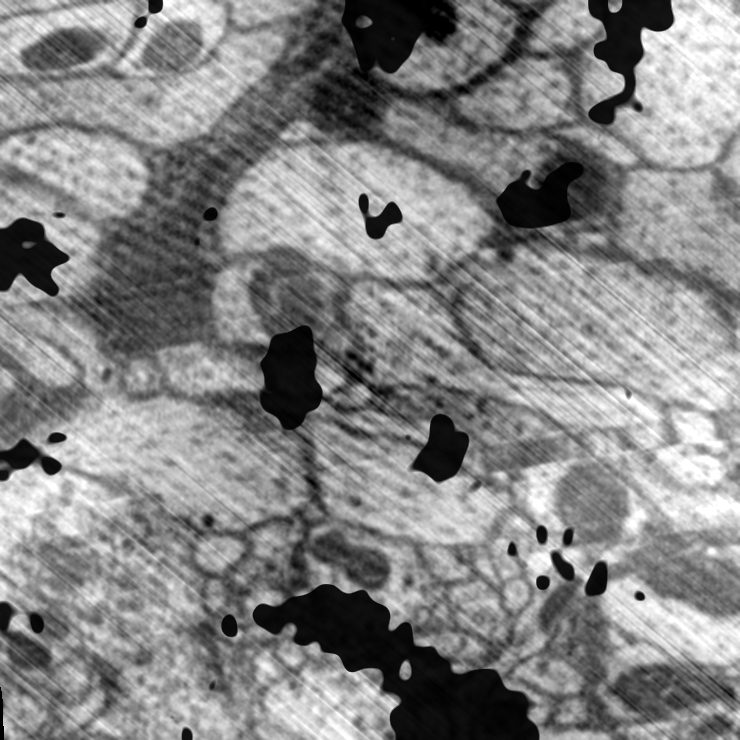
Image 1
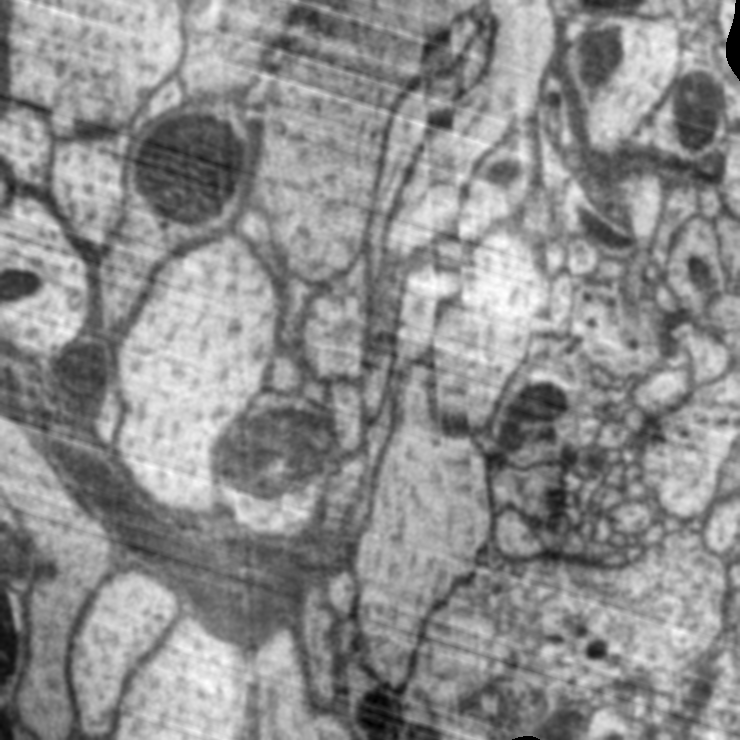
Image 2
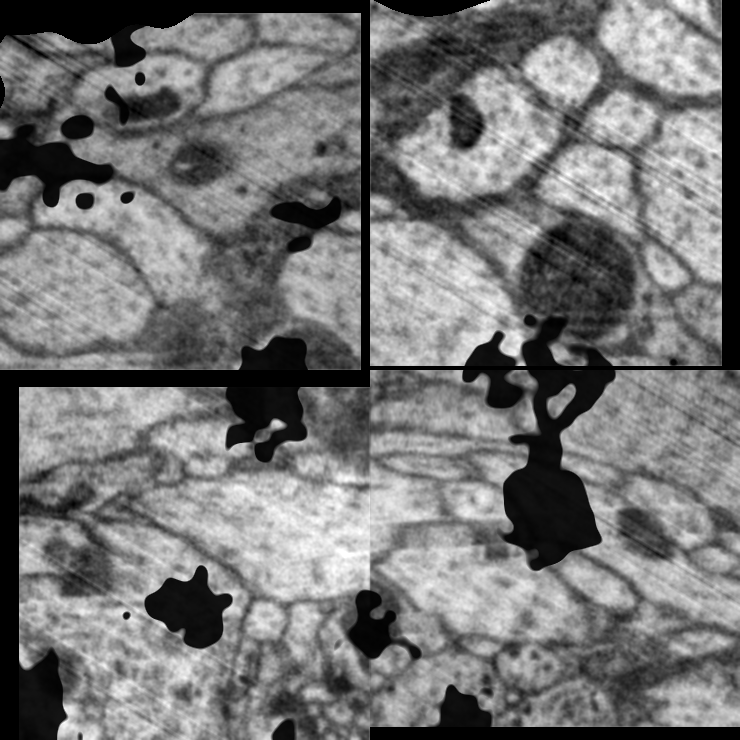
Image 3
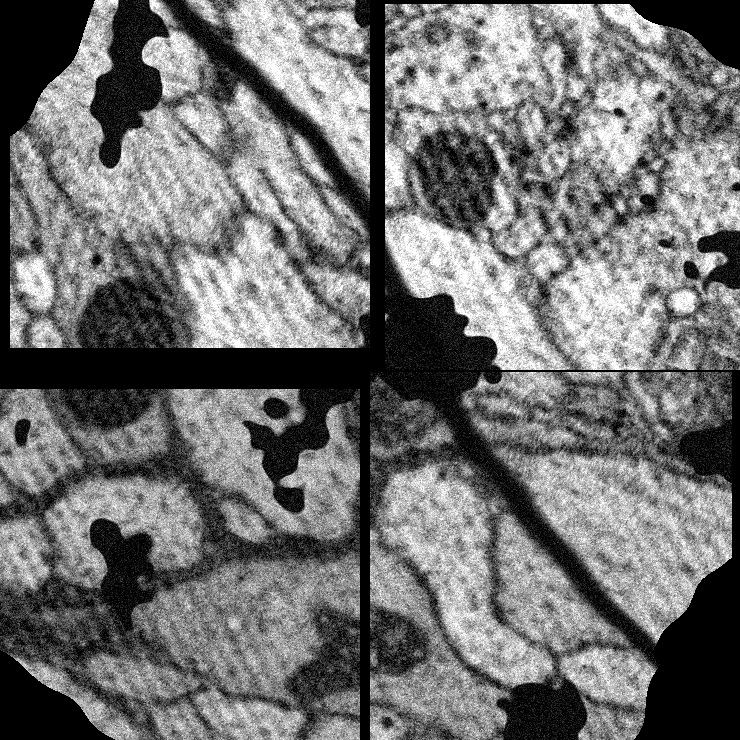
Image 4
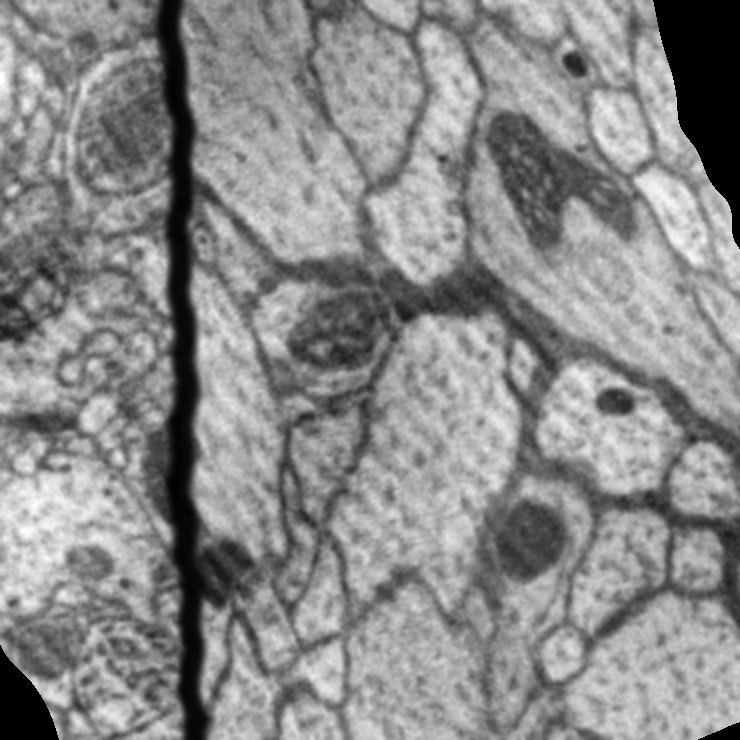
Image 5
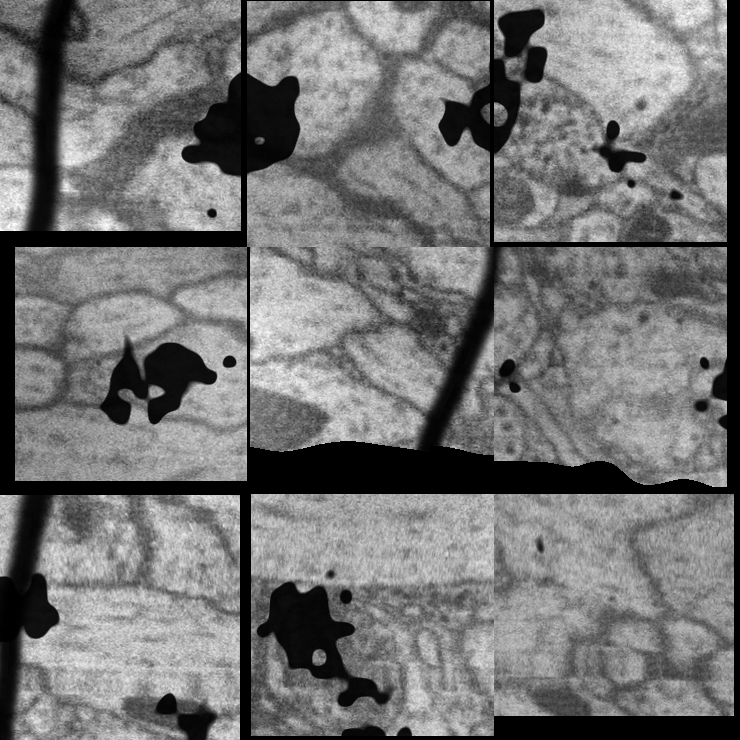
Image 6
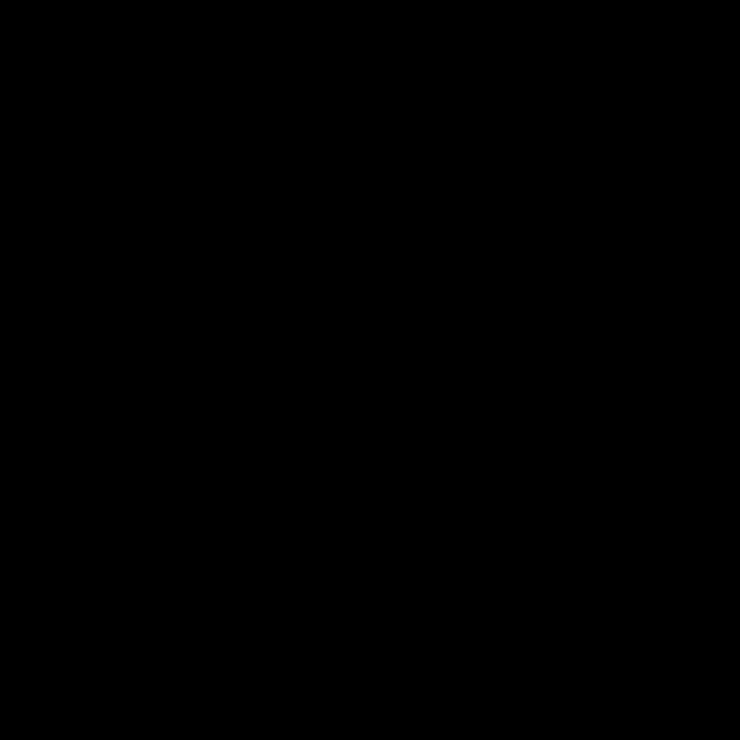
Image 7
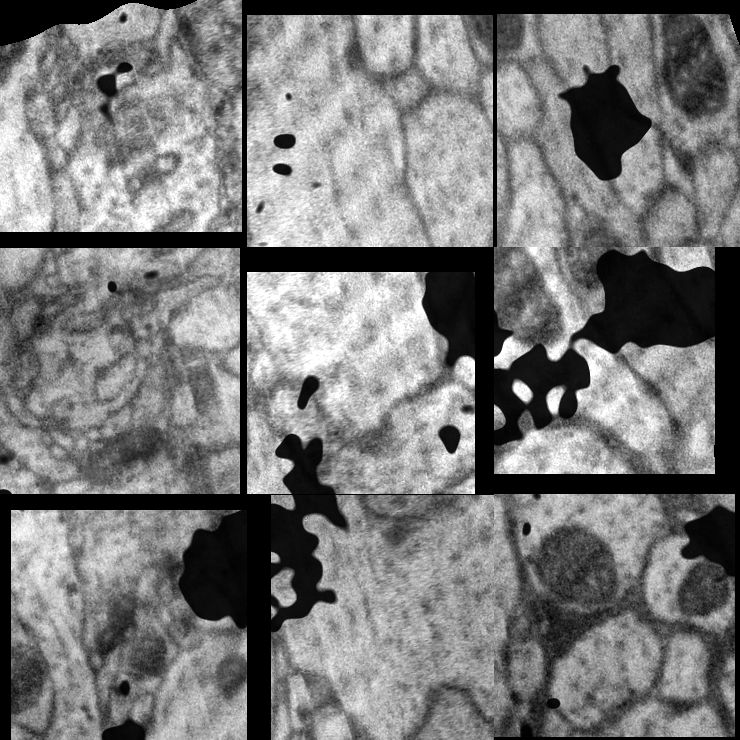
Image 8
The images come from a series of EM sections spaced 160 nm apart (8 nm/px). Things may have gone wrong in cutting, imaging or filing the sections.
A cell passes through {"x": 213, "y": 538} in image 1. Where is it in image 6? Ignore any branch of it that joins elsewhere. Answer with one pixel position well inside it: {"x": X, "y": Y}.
{"x": 24, "y": 685}

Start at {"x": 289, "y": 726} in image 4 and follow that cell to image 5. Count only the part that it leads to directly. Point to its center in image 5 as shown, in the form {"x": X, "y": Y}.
{"x": 677, "y": 210}

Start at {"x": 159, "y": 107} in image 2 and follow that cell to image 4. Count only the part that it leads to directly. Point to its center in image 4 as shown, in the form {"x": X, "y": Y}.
{"x": 32, "y": 277}

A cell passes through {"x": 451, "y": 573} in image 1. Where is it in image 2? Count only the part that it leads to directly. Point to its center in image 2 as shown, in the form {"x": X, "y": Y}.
{"x": 563, "y": 285}

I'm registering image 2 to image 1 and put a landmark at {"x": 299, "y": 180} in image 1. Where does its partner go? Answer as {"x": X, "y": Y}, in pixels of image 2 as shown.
{"x": 153, "y": 448}

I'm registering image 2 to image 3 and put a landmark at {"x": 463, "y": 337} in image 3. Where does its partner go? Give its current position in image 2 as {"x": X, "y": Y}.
{"x": 243, "y": 276}

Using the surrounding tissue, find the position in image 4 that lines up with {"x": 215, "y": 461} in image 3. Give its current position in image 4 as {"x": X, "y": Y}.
{"x": 510, "y": 426}

